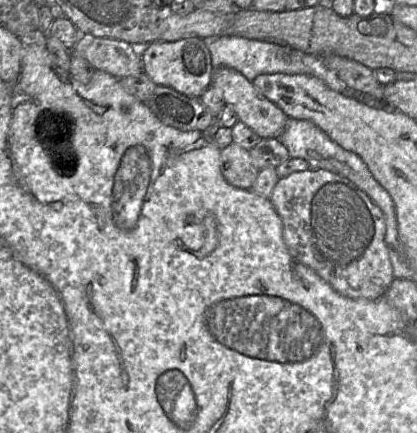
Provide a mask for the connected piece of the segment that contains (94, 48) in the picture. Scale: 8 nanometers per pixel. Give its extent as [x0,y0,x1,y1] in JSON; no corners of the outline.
[71,33,143,78]

